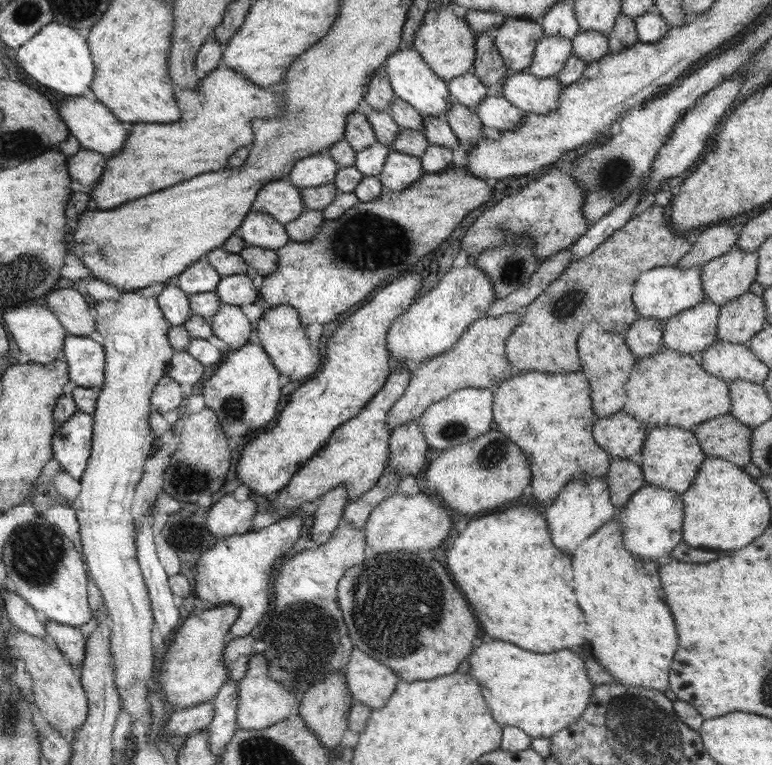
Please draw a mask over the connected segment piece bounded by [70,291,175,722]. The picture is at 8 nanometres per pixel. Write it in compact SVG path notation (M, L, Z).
M128 291L123 292L118 300L104 300L98 301L93 306L93 311L96 323L96 330L100 332L102 338L104 338L104 347L105 347L105 384L101 387L100 392L97 396L96 401L96 410L93 415L94 422L94 430L93 430L93 448L92 455L89 457L88 468L85 470L85 475L80 478L79 482L81 483L81 491L78 493L78 496L70 503L70 506L76 511L77 521L79 522L80 528L80 536L81 536L81 544L82 551L85 554L86 562L89 563L90 574L96 580L96 586L98 586L100 590L100 594L102 595L102 600L104 606L107 608L107 620L110 624L110 628L113 631L112 634L112 644L110 645L110 650L113 653L113 659L116 662L116 681L117 686L121 687L121 696L122 696L122 704L123 707L132 715L133 722L138 720L148 712L148 708L146 708L146 704L144 704L144 700L146 700L146 696L148 696L148 686L146 686L146 682L150 682L150 678L152 678L152 670L154 670L154 646L152 646L152 606L151 599L149 598L148 586L145 582L145 577L142 574L140 563L137 561L137 546L134 546L134 522L130 520L132 518L132 514L130 514L130 510L132 510L132 500L134 500L134 490L136 486L139 486L142 477L142 470L144 468L144 462L149 460L148 454L150 454L150 450L152 450L152 442L154 442L154 434L152 434L153 428L150 428L149 418L150 412L152 410L152 394L153 390L159 383L162 377L164 377L168 373L168 368L170 362L172 362L173 354L175 350L171 347L169 343L169 338L167 337L167 332L170 330L170 325L168 319L165 317L161 307L158 303L157 297L145 297L144 295L138 293L138 291Z

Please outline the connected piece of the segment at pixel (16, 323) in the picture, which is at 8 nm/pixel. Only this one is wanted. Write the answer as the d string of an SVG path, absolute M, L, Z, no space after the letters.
M35 302L32 306L12 308L3 314L6 330L12 334L19 349L29 356L32 363L47 365L58 359L64 352L68 331L60 319L44 303Z

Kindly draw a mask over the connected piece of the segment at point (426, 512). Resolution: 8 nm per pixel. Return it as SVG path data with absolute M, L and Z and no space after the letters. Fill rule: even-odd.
M424 491L411 496L396 493L379 502L363 526L368 547L374 554L390 552L416 554L420 550L438 548L440 542L448 536L452 526L452 518L448 516L448 510L440 504L442 502L439 499Z

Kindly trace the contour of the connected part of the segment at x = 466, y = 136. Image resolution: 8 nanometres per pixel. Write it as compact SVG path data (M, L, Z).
M454 102L452 108L446 111L445 121L459 140L467 140L472 146L486 136L479 116L458 102Z

